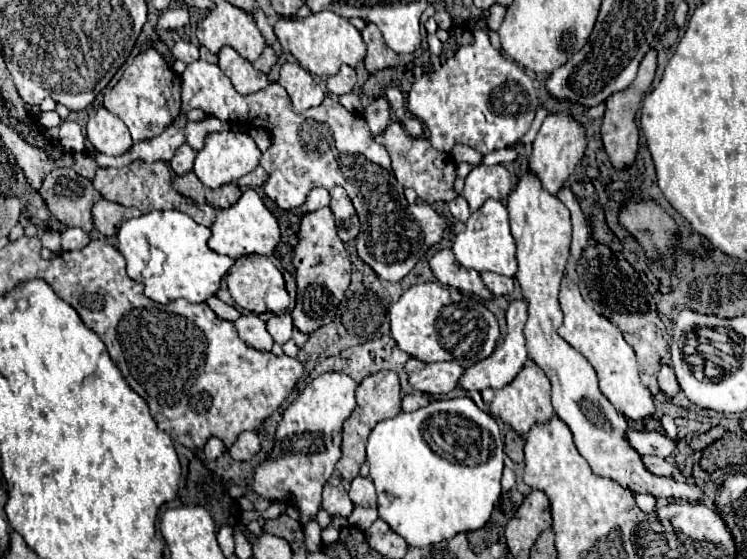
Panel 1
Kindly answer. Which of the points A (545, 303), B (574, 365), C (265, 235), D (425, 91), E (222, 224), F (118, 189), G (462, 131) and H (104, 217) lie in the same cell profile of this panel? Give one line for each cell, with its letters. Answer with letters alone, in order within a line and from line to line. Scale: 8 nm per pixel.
A B
C E
D G
F
H

